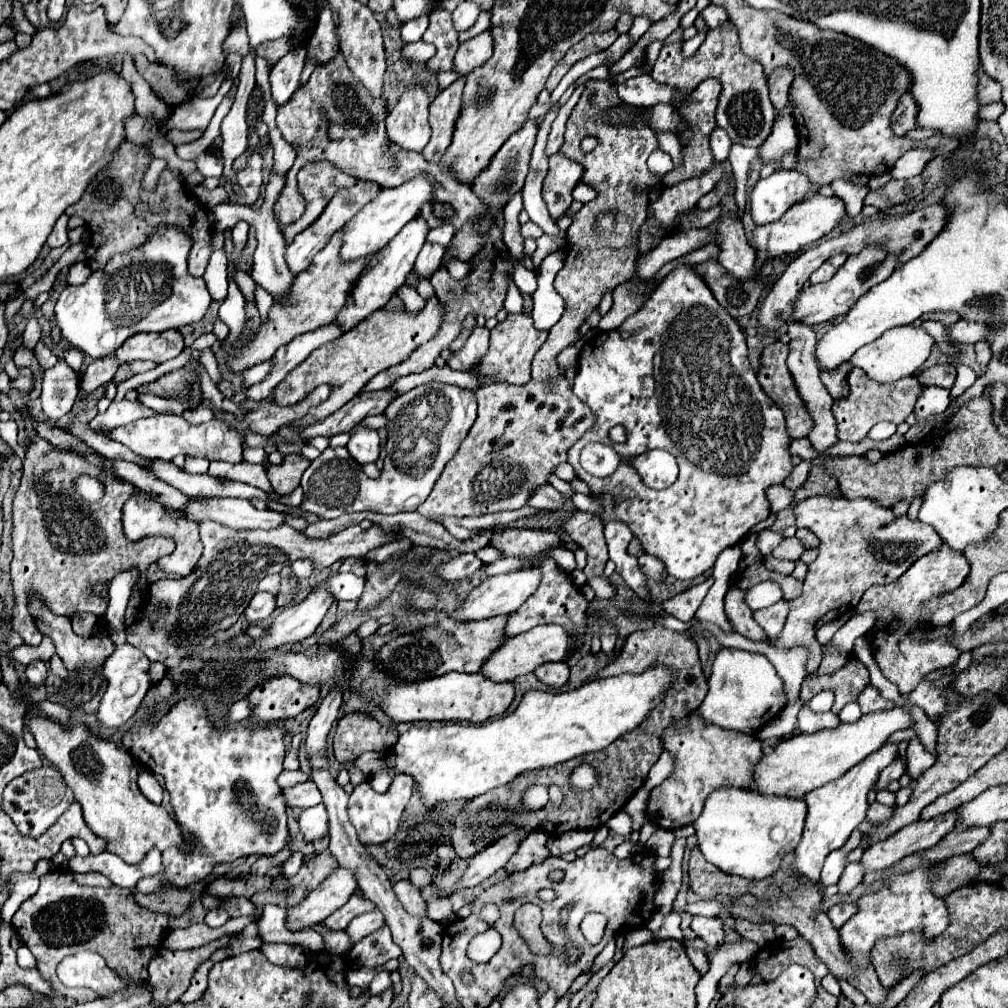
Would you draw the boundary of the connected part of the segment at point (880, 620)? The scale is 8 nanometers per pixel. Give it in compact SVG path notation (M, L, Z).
M943 543L937 551L931 551L929 555L923 555L917 559L895 583L889 585L873 585L869 587L859 607L855 607L855 613L875 613L877 623L867 633L867 639L871 641L873 659L877 661L881 673L899 687L903 695L911 691L925 675L945 669L957 663L961 651L951 647L951 639L933 639L925 641L925 631L931 631L933 625L927 625L927 621L921 621L925 615L925 601L949 591L955 591L965 577L969 575L969 563L961 553L955 553Z

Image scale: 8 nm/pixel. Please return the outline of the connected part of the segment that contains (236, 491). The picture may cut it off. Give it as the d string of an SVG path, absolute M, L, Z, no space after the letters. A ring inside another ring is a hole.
M147 459L145 469L153 471L153 475L159 475L165 483L177 487L183 491L187 497L193 499L211 499L211 497L243 497L243 499L267 499L267 495L251 485L231 481L231 479L221 479L221 477L211 477L209 473L203 475L193 475L187 473L185 469L177 467L173 461L163 461L163 459Z

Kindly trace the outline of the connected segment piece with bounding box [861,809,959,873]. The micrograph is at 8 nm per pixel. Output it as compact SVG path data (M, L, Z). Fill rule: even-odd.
M953 809L935 819L927 819L927 821L919 819L915 823L903 827L895 835L887 837L885 841L871 843L861 857L865 873L885 869L891 863L897 863L907 855L933 847L949 831L953 831L957 823L959 823L959 809Z

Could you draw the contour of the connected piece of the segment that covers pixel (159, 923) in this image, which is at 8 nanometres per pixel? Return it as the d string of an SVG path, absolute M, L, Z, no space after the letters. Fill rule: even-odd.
M59 867L41 877L39 891L21 903L11 919L11 925L19 933L21 941L37 957L39 973L43 975L43 979L49 979L53 991L71 999L73 1003L85 1003L95 999L95 993L91 989L67 989L57 979L55 969L63 961L63 957L75 955L81 949L95 951L105 957L107 965L125 983L147 981L149 961L159 951L169 931L169 917L163 913L141 909L135 903L123 903L123 895L117 889L79 885L71 869Z

